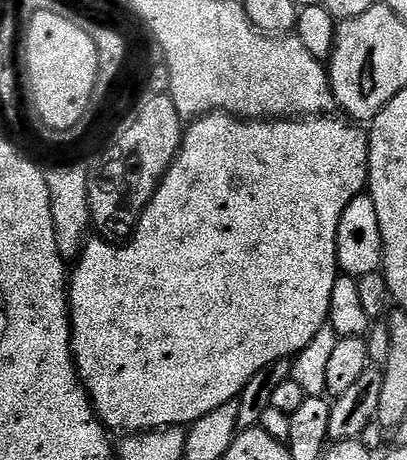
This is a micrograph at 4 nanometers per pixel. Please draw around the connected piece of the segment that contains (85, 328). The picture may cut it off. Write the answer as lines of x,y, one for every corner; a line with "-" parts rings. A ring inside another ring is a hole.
212,112
209,116
199,116
193,121
194,124
185,129
182,133
182,144
178,147
178,152
174,156
174,161
170,163
170,168
162,175
162,181
158,183
158,188
154,191
154,196
146,203
146,208
142,216
138,219
138,224
132,235
125,242
115,246
105,238
90,238
82,245
81,252
78,253
72,264
72,271
68,276
68,303
70,306
70,348
74,351
74,365
78,371
78,376
82,379
82,385
90,395
90,405
98,415
99,421
111,433
133,434
136,432
149,432
155,428
172,428
175,426
189,426
195,424
204,414
212,414
216,406
224,406
224,402
238,400
242,395
244,386
257,372
264,370
264,366
274,364
278,360
290,360
316,338
316,334
322,328
327,327
330,318
330,307
332,306
332,286
336,286
336,278
340,274
338,266
338,255
336,254
336,234
340,226
340,218
352,202
352,198
363,195
367,191
370,178
370,141
367,133
362,132
361,127
347,122
345,119
333,120
335,117
330,114
310,114
305,118
239,118
224,112

